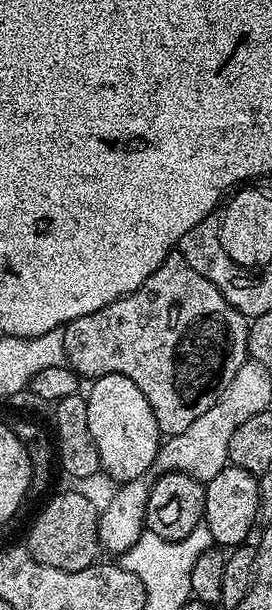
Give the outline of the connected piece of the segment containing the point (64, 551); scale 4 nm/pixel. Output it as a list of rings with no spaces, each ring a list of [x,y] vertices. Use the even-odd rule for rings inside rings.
[[[76,490],[54,494],[43,503],[45,506],[41,508],[40,515],[33,520],[32,527],[28,530],[26,549],[32,558],[41,562],[43,566],[78,572],[93,565],[97,561],[96,550],[101,549],[98,536],[98,506]]]

